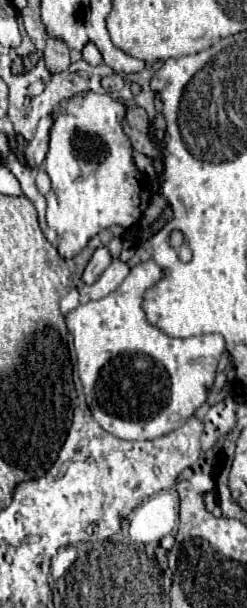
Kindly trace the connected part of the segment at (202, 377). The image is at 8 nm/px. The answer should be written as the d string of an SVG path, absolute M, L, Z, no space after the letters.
M152 260L142 262L130 270L116 292L110 292L102 300L80 304L76 310L66 314L66 326L74 336L78 376L84 386L88 408L92 410L94 420L106 432L124 440L152 440L164 436L182 426L190 416L194 416L194 412L208 398L220 356L224 352L224 338L220 334L172 338L148 322L142 308L144 292L152 288L152 284L158 284L162 278L164 270L158 264L154 264Z

